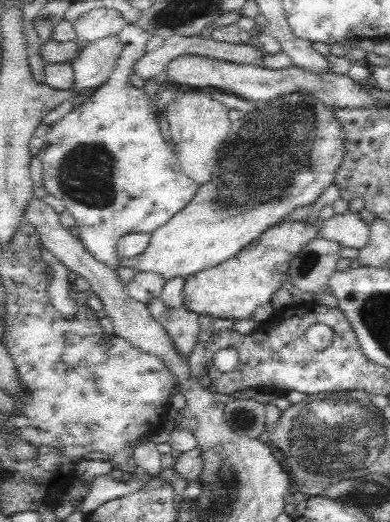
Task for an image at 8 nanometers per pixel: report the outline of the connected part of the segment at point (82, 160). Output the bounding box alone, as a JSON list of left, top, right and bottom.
[38,24,199,272]

